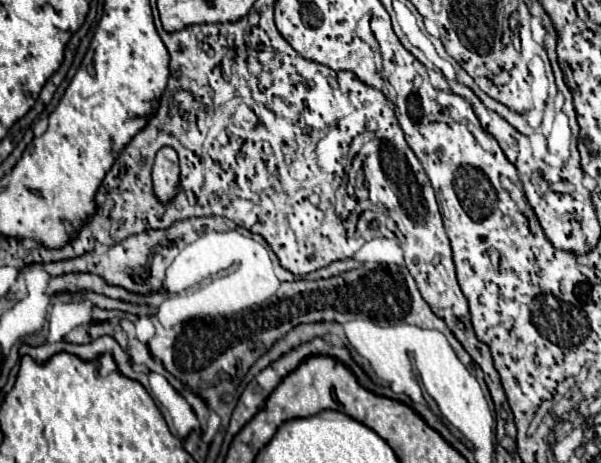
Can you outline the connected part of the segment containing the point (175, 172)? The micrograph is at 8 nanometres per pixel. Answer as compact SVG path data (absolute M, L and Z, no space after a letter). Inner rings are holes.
M164 146L158 150L152 166L152 186L154 196L158 196L158 202L168 204L178 194L178 182L180 182L178 154L174 152L174 148Z

